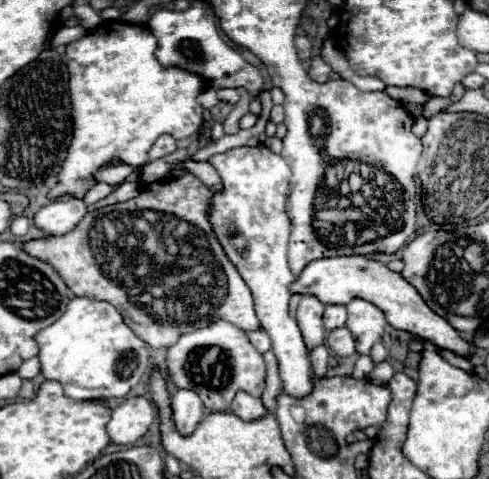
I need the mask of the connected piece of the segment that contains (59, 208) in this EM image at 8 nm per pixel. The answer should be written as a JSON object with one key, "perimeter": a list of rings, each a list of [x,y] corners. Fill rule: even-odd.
{"perimeter":[[[68,198],[64,202],[52,202],[38,210],[34,216],[34,222],[38,228],[42,228],[46,234],[62,236],[76,228],[76,224],[84,218],[88,212],[88,206],[80,198]]]}

